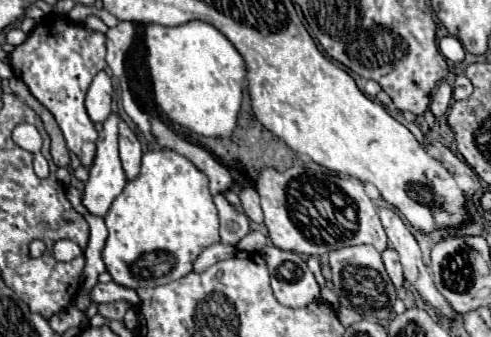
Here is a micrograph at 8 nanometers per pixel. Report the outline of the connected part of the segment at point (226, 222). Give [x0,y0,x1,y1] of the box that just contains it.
[215,195,249,245]

